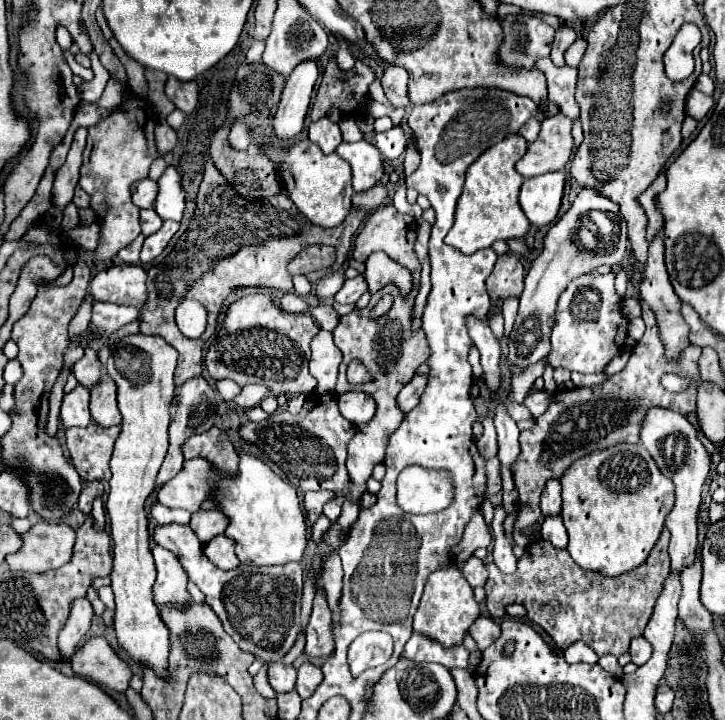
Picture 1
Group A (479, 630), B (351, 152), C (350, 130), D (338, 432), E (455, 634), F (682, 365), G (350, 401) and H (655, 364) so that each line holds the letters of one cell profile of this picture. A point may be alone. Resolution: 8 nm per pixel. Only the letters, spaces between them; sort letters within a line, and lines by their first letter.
A
B
C
D
E
F H
G

